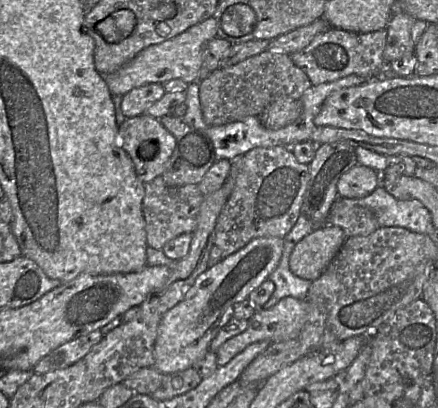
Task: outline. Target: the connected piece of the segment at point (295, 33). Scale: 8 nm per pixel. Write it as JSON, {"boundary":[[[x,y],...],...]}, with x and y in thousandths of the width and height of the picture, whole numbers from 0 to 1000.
{"boundary":[[[728,44],[703,61],[687,64],[616,98],[610,123],[623,130],[664,135],[701,115],[726,83],[753,69],[760,66],[742,44]]]}

